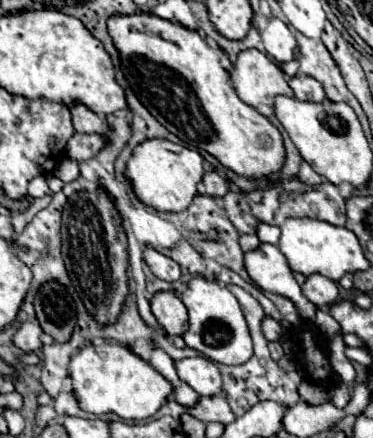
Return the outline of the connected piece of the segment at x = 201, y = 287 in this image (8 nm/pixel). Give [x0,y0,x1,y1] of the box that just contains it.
[182,276,252,364]

